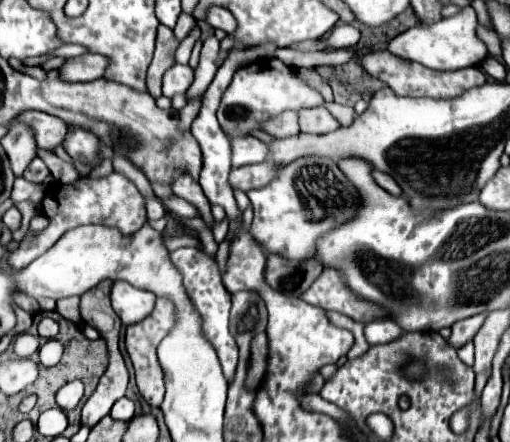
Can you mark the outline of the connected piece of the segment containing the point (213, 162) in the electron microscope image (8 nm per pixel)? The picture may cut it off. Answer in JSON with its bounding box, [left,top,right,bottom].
[192,43,276,229]

